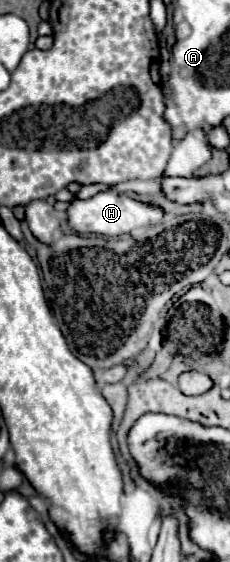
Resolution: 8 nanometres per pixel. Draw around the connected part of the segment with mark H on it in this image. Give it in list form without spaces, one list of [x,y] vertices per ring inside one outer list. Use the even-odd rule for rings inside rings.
[[[104,191],[98,193],[86,201],[76,199],[70,207],[68,207],[68,223],[76,233],[100,233],[100,235],[122,235],[128,233],[132,229],[140,229],[152,223],[160,223],[164,217],[164,209],[150,205],[150,203],[142,203],[136,199],[130,199],[124,193],[114,193],[114,191]]]

